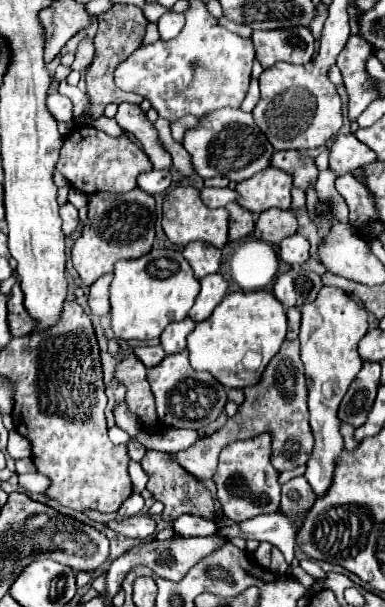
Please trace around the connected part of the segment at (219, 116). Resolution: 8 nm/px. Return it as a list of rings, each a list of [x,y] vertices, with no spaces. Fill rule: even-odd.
[[[224,107],[204,115],[194,129],[188,129],[184,133],[182,145],[192,155],[194,169],[202,179],[226,177],[234,183],[244,181],[246,177],[252,177],[254,173],[266,169],[274,151],[262,131],[256,127],[252,113],[244,113],[242,109],[232,107]]]

